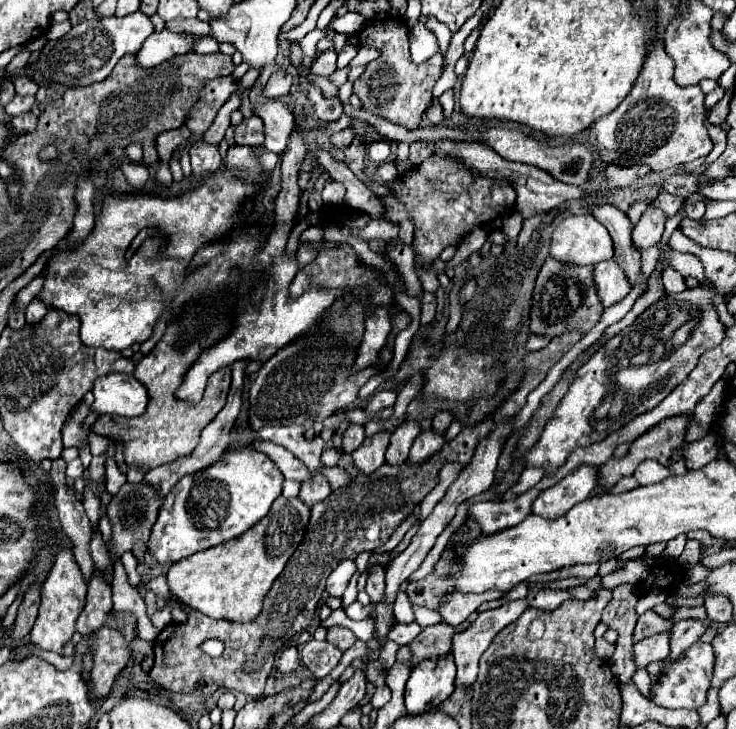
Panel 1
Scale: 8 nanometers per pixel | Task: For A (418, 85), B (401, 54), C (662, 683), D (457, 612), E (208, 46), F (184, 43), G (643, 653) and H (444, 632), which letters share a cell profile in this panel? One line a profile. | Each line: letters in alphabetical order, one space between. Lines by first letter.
A B
C
D
E
F
G
H

